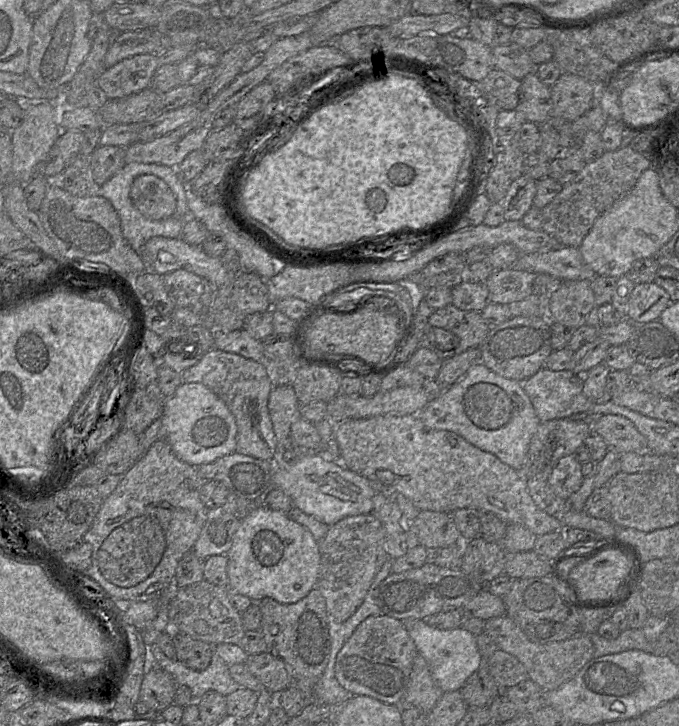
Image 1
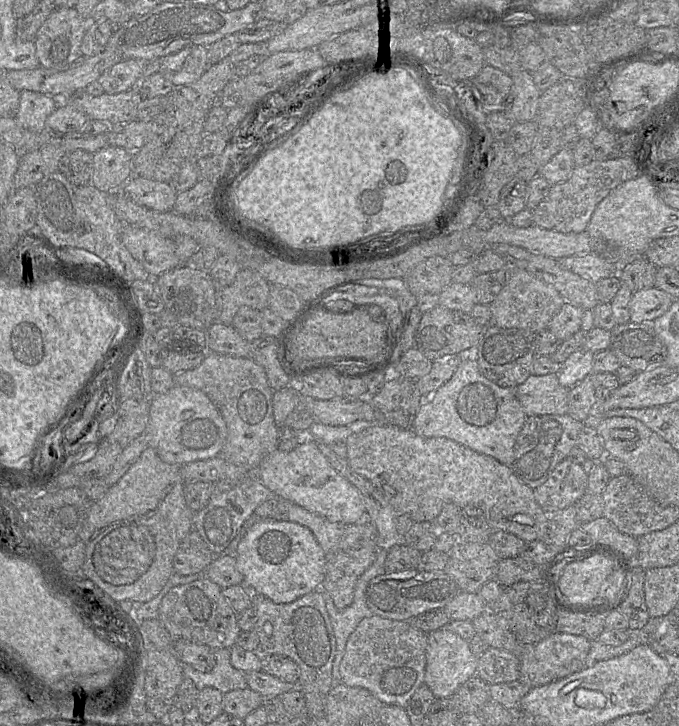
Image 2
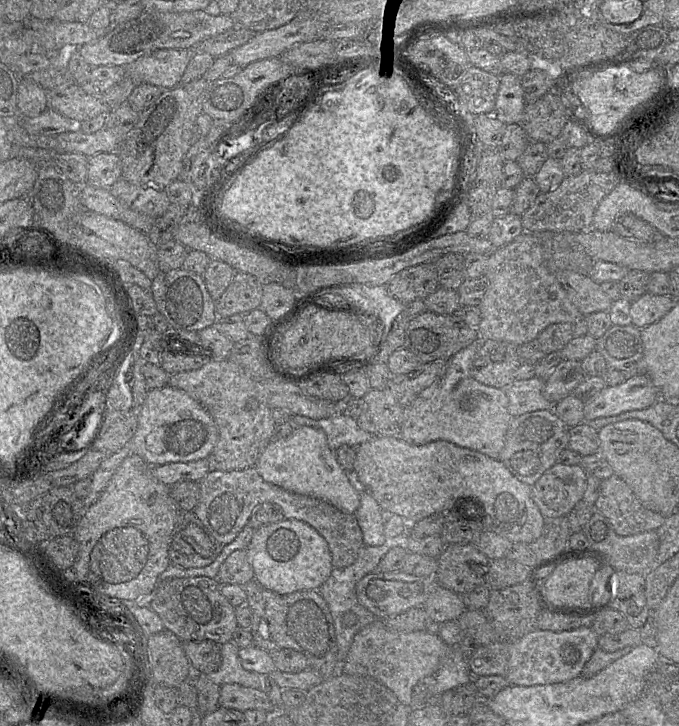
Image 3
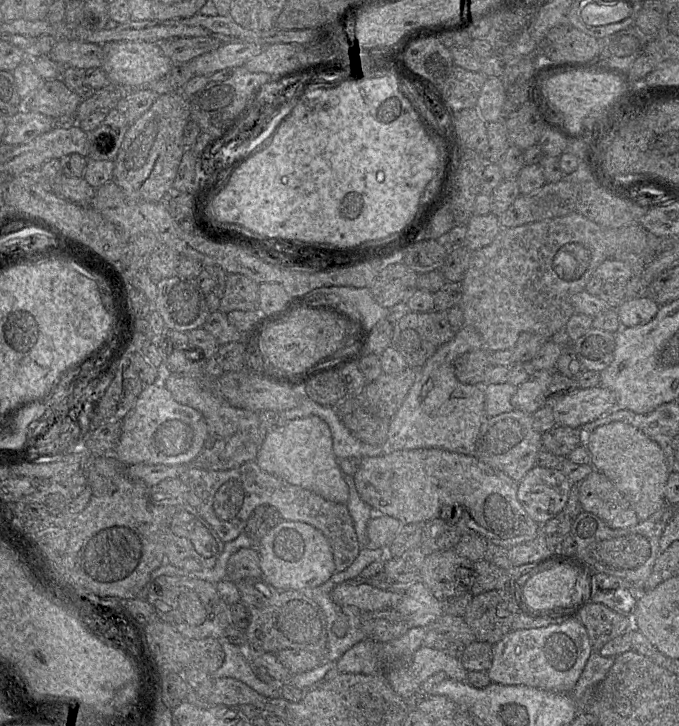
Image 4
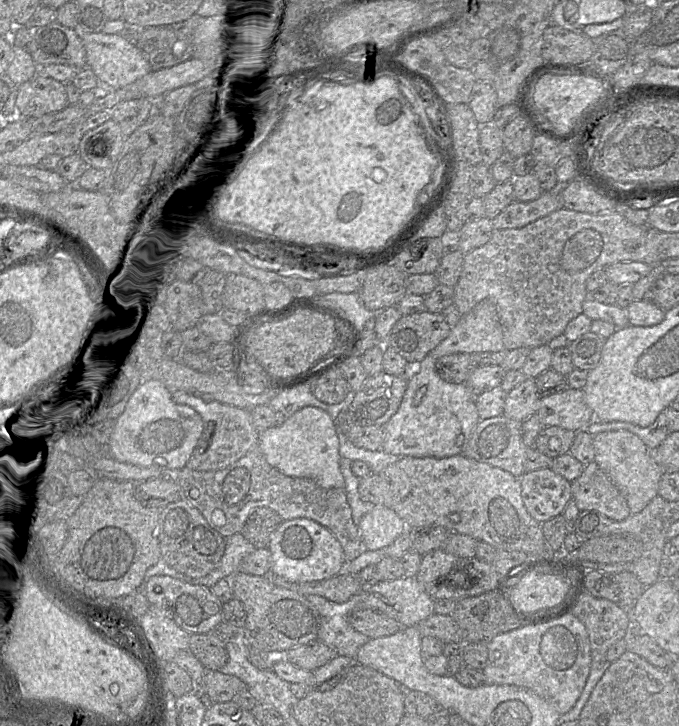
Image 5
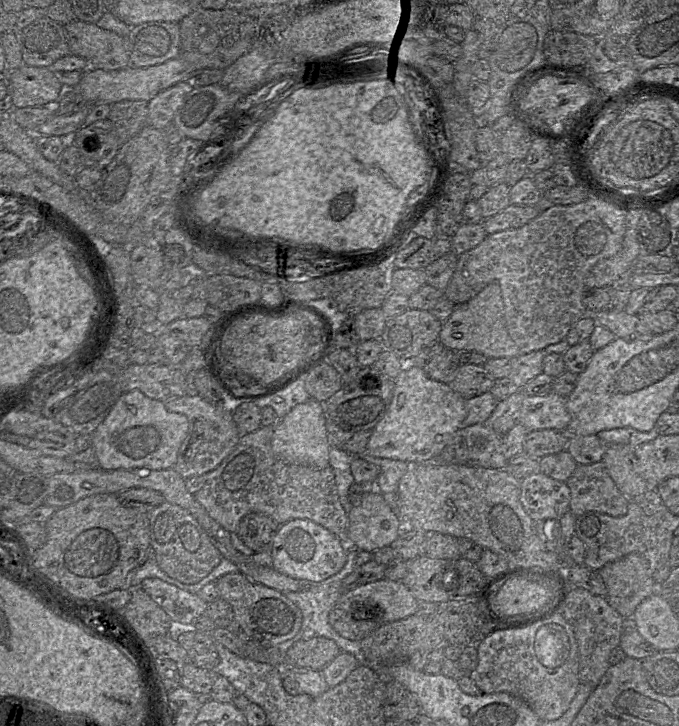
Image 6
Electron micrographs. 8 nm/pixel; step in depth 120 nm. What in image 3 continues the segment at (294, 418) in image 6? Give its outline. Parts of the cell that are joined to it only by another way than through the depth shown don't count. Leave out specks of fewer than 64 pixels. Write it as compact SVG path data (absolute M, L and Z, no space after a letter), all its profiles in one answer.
M295 427L290 436L273 439L258 458L255 468L267 483L296 494L317 497L346 514L355 514L360 506L359 486L338 464L325 432L319 428Z

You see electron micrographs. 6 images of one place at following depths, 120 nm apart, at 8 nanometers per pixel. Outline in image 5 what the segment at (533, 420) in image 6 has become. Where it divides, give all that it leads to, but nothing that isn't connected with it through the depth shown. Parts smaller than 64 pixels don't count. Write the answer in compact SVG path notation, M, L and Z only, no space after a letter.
M570 388L542 397L536 414L546 427L559 426L574 432L586 430L594 420L582 389Z

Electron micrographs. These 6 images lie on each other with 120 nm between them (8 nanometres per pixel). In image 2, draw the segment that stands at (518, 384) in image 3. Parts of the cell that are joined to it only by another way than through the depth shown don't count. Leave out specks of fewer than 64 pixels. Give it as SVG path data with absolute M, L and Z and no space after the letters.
M557 373L530 375L515 392L527 417L567 414L569 389L560 385Z

